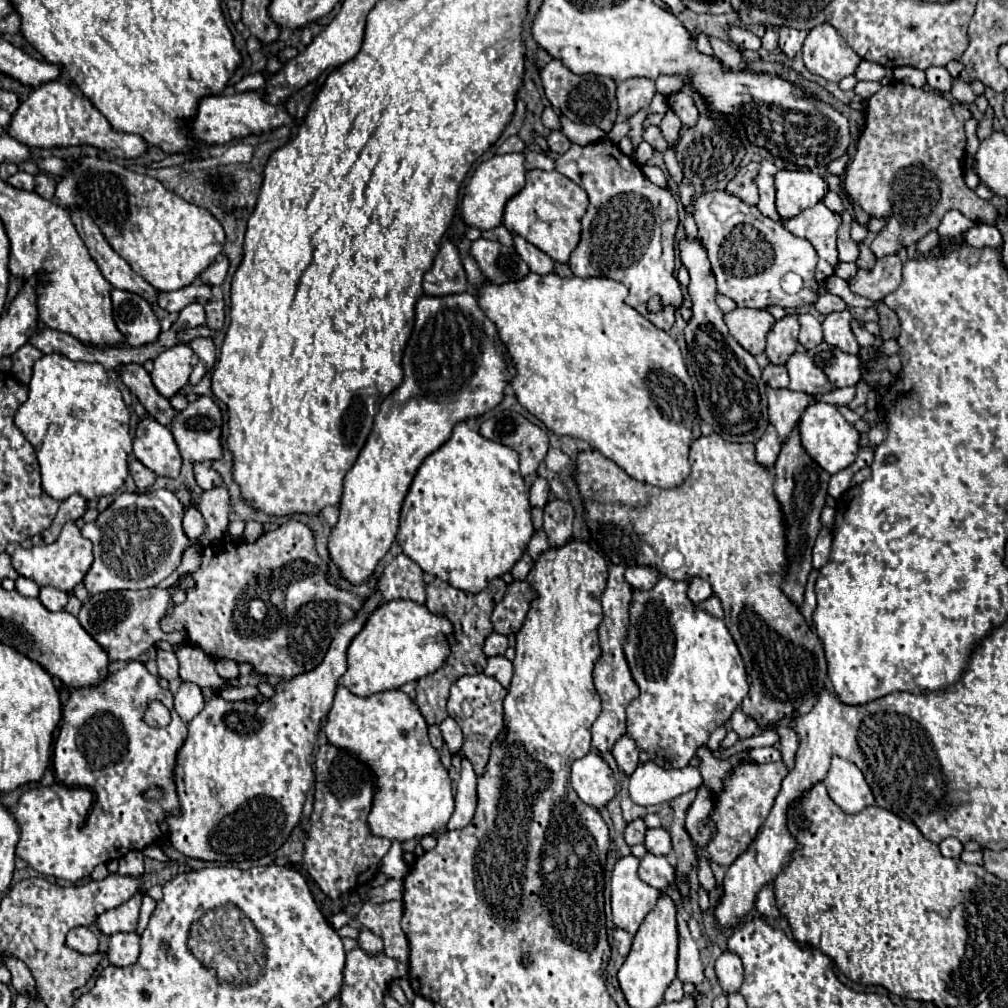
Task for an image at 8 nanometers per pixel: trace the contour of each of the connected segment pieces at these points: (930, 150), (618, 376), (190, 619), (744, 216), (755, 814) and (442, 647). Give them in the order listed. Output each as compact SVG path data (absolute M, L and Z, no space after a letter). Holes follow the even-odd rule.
M891 82L881 86L877 94L867 100L865 130L857 142L857 154L845 172L845 190L867 214L885 218L887 226L871 242L871 250L877 258L895 254L899 246L915 244L929 230L937 228L947 210L959 210L969 220L993 224L997 210L981 200L963 182L963 158L965 158L965 130L963 124L971 118L965 104L949 102L939 92L927 92L905 82Z
M529 272L525 278L515 280L515 282L505 282L505 284L493 284L491 280L483 280L481 288L477 290L477 302L479 308L485 312L485 316L497 326L497 334L499 340L505 344L507 354L517 370L517 376L509 382L519 404L523 408L527 408L535 418L539 418L551 432L555 434L565 434L571 438L579 438L591 444L591 448L599 450L605 458L613 460L621 470L625 470L631 478L647 482L651 486L659 486L659 488L673 488L677 484L681 484L687 476L689 476L689 444L691 444L691 416L695 420L697 416L697 404L695 404L695 396L693 396L693 386L687 374L687 368L683 366L683 356L681 350L677 346L677 342L667 334L657 330L649 320L645 320L637 310L629 308L623 300L627 296L627 288L611 278L579 278L579 276L571 276L571 278L561 278L555 272L551 274L537 274L537 272Z
M289 520L285 526L273 532L265 532L253 544L221 542L203 548L201 566L189 576L195 584L187 592L187 600L183 604L175 604L173 612L165 614L159 624L167 634L175 630L185 632L185 640L181 644L173 644L173 652L185 644L193 644L211 658L229 658L237 664L249 662L257 672L279 676L281 680L291 680L303 672L317 668L329 648L329 632L333 640L339 624L351 620L363 604L363 598L357 594L339 590L325 580L327 564L315 552L313 532L297 520ZM273 590L275 600L269 600L269 594Z
M705 192L695 198L693 206L699 242L709 256L717 278L717 290L735 300L739 308L765 310L767 306L781 306L785 310L795 310L817 300L819 286L813 278L817 254L807 240L793 236L781 224L765 218L755 206L745 204L729 192ZM787 272L795 272L803 280L803 288L797 294L785 294L781 290L781 278Z
M769 762L769 764L741 764L741 768L735 768L729 774L729 780L725 784L725 790L721 792L721 798L717 806L711 812L711 820L717 824L715 838L707 844L707 850L711 854L711 860L729 866L737 860L739 854L743 854L757 834L757 828L765 822L767 814L773 808L773 800L779 794L781 780L787 776L787 768L783 762Z
M393 600L383 604L367 620L347 650L347 672L339 684L353 694L367 698L377 692L395 690L407 682L437 672L447 664L455 628L443 614L433 614L425 604L413 600Z

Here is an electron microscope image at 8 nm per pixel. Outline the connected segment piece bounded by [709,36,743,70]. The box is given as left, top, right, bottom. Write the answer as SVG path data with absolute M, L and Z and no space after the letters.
M709 36L709 42L711 42L711 46L713 46L713 54L719 58L719 62L721 62L725 68L729 68L729 70L739 70L739 68L741 68L739 64L743 62L743 56L741 56L741 52L739 52L737 48L725 44L723 40L719 40L719 38L715 38L715 36Z

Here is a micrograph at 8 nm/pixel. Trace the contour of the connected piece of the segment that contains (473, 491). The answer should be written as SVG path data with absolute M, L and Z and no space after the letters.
M457 422L451 438L419 466L409 494L405 496L397 544L415 560L423 572L471 594L481 592L489 580L503 576L521 558L533 536L529 494L519 474L519 456L513 448L487 440L467 422Z

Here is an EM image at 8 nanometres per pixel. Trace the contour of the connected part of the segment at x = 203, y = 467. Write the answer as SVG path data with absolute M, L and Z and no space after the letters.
M203 462L193 464L193 472L195 472L195 480L197 480L199 488L203 488L203 490L209 490L209 488L221 484L221 476Z

